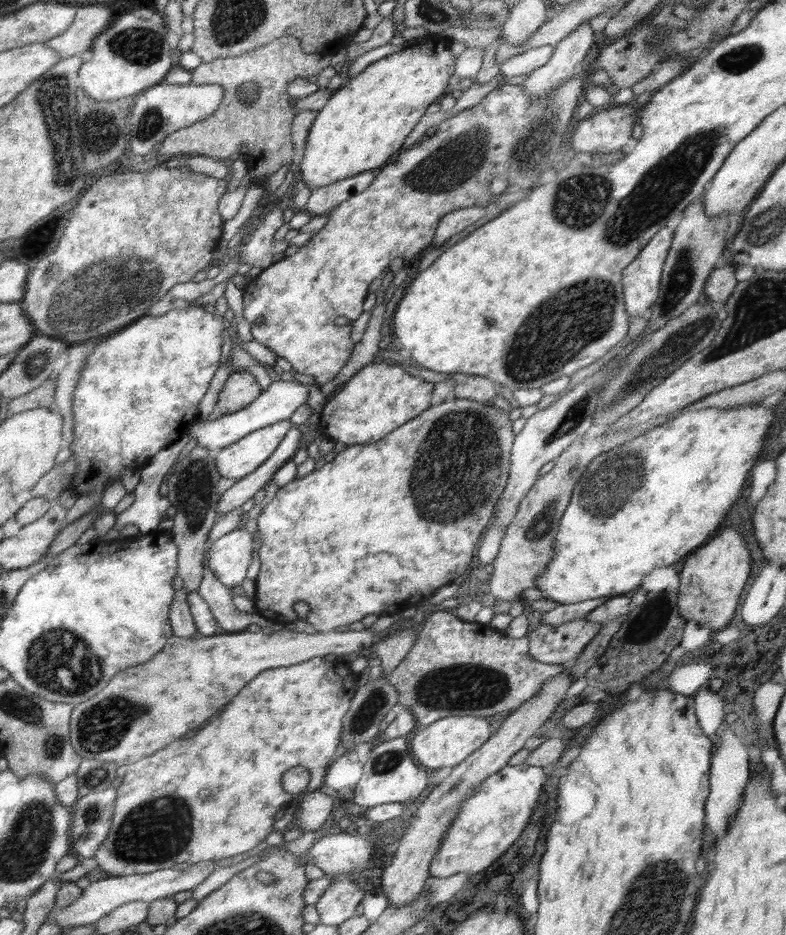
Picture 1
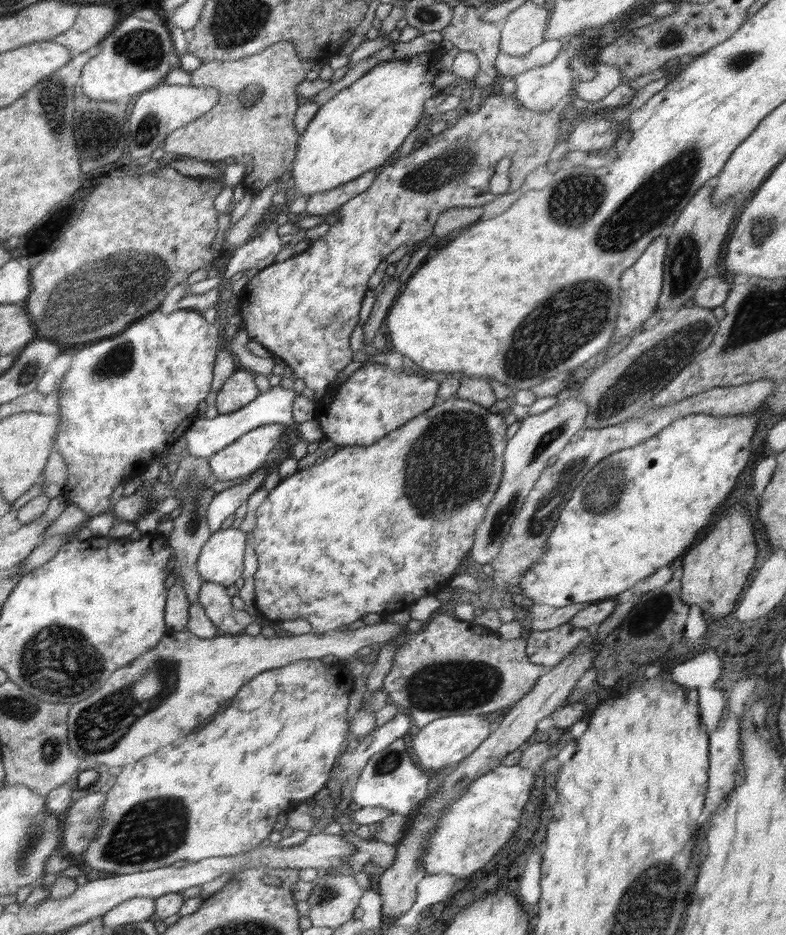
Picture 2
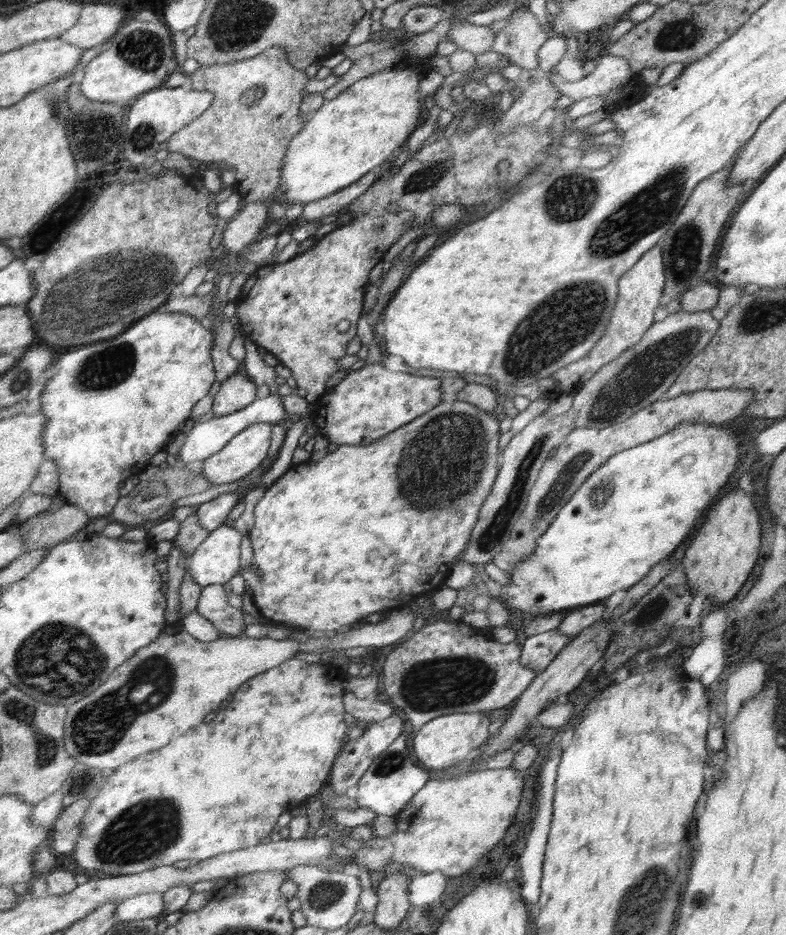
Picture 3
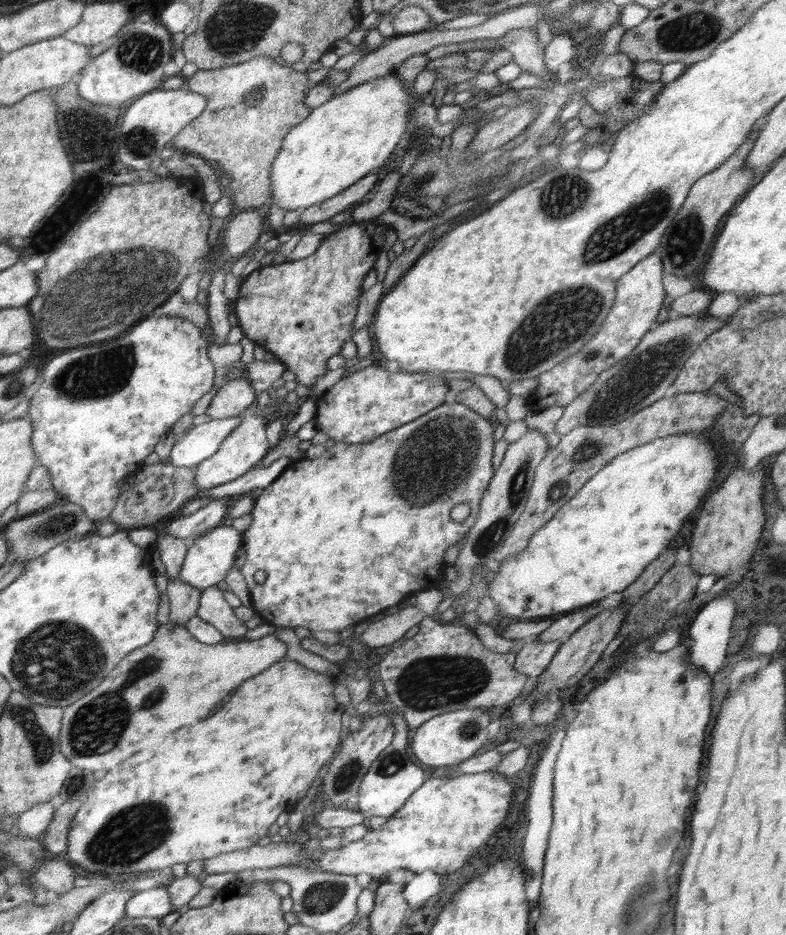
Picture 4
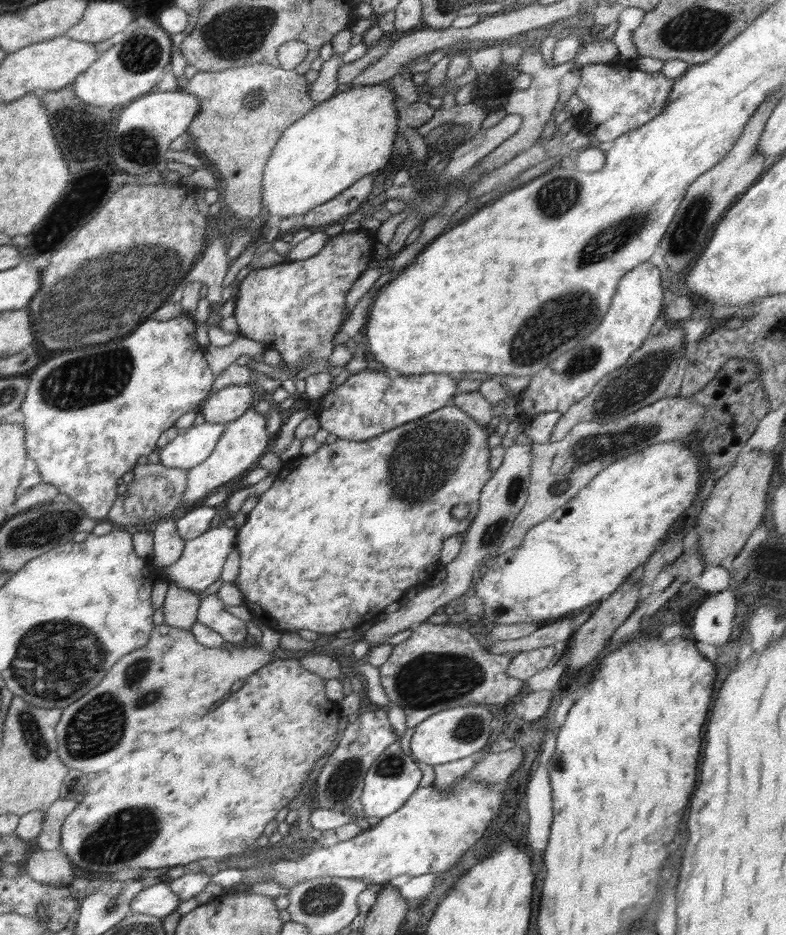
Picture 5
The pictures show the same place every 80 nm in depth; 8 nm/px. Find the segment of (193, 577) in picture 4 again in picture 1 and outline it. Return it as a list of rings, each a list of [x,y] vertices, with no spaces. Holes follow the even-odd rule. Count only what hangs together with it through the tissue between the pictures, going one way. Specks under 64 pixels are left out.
[[[246,529],[234,530],[220,537],[214,545],[207,546],[206,550],[207,554],[203,556],[206,565],[203,568],[210,569],[218,582],[228,589],[244,582],[254,552],[250,532]]]

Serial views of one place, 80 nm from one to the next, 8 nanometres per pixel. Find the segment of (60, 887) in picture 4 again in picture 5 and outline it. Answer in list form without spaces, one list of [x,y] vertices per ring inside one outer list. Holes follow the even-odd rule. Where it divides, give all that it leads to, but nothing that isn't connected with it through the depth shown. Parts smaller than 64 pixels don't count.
[[[31,850],[24,866],[24,872],[36,882],[44,882],[50,886],[70,885],[73,881],[73,864],[65,855],[64,850]]]

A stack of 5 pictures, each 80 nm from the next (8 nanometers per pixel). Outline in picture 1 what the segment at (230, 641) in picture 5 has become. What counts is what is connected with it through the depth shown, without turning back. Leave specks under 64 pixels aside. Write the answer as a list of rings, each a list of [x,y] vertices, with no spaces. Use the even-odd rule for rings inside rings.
[[[203,569],[203,582],[197,592],[209,604],[221,633],[244,631],[251,624],[257,624],[261,628],[271,625],[271,621],[264,616],[240,612],[232,602],[231,590],[218,582],[218,578],[210,572],[210,569]]]

